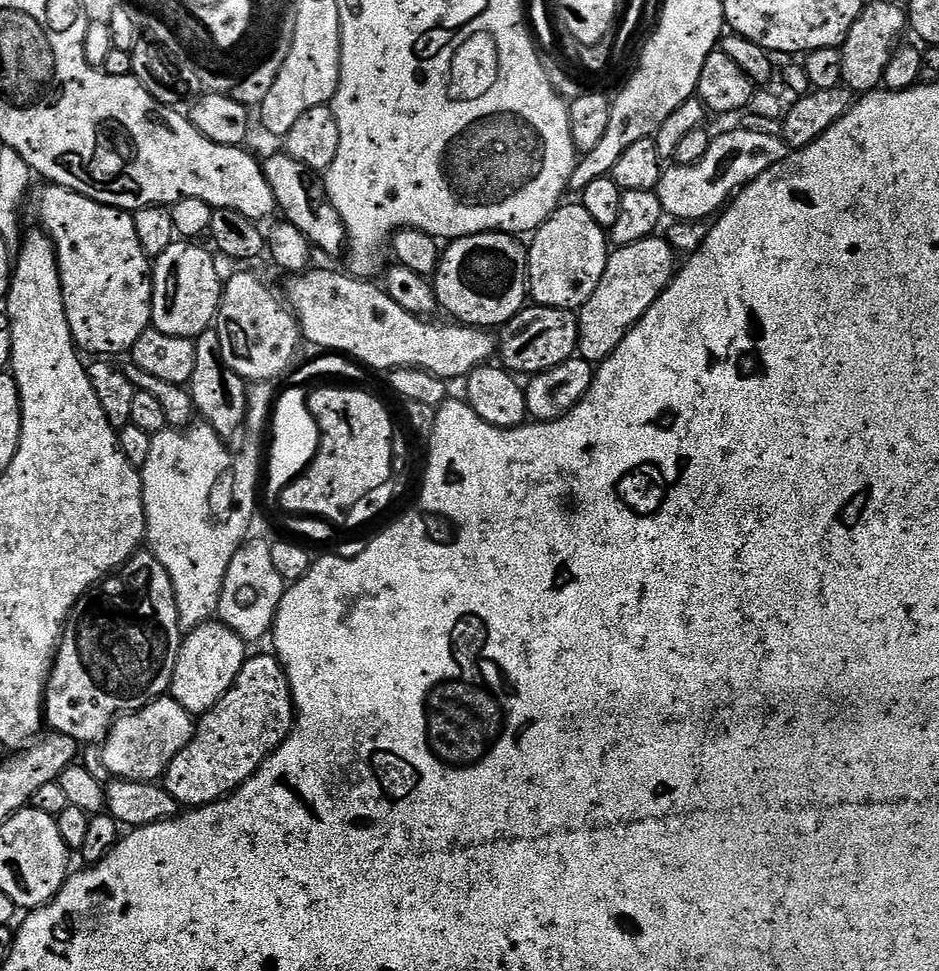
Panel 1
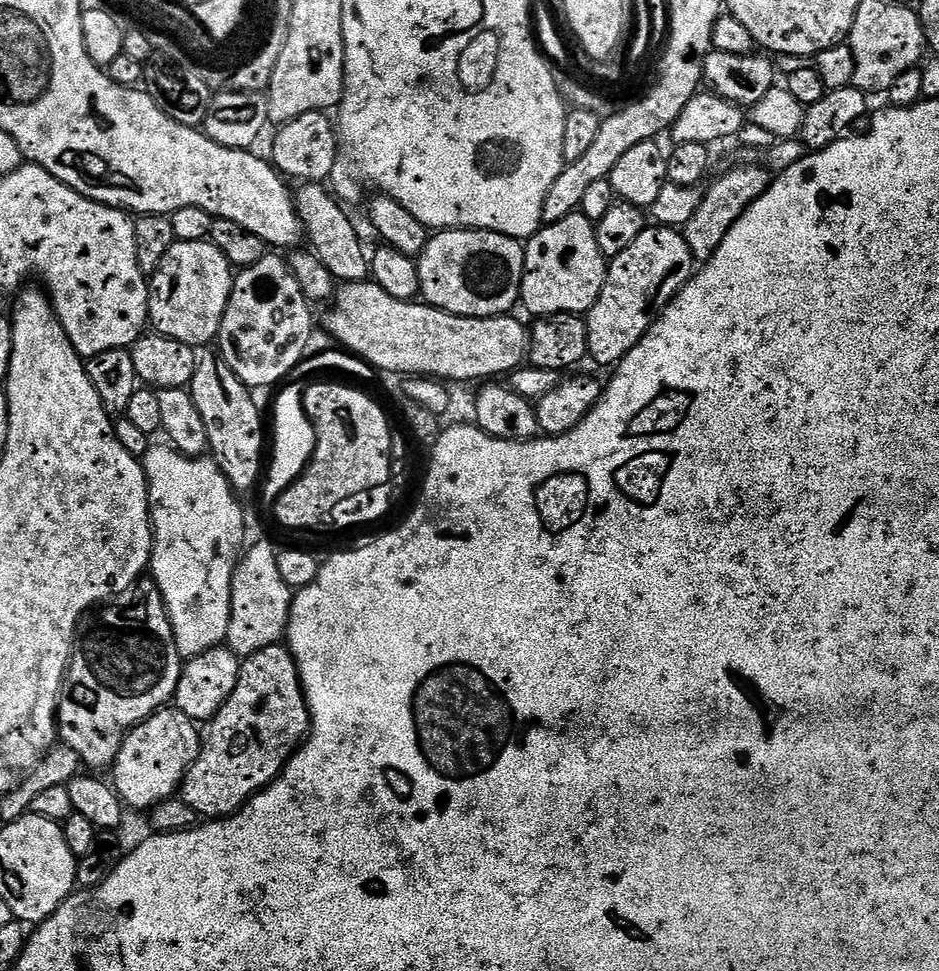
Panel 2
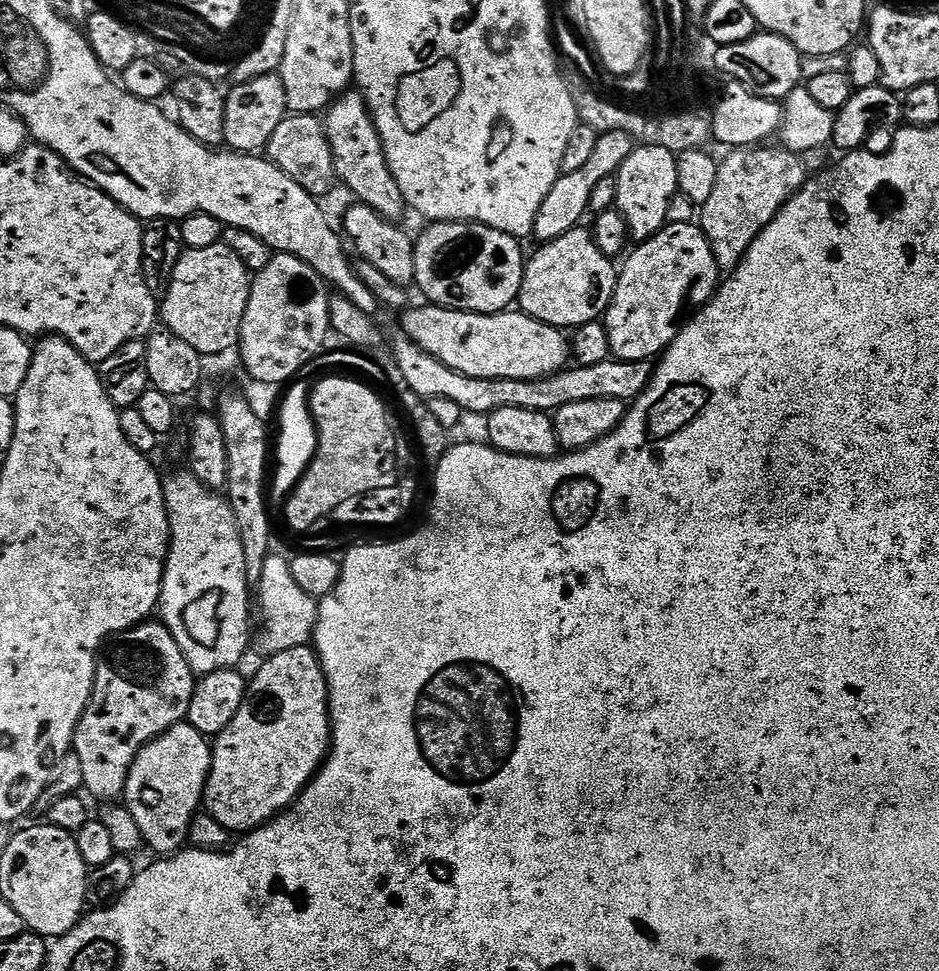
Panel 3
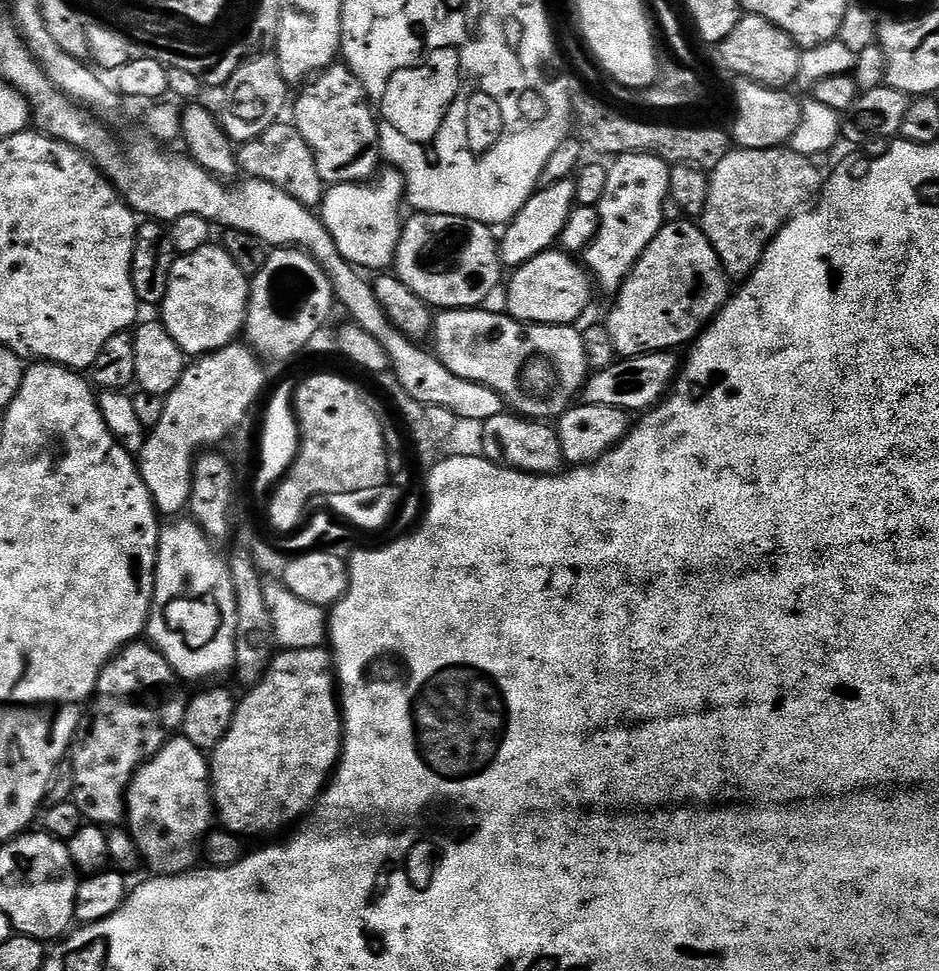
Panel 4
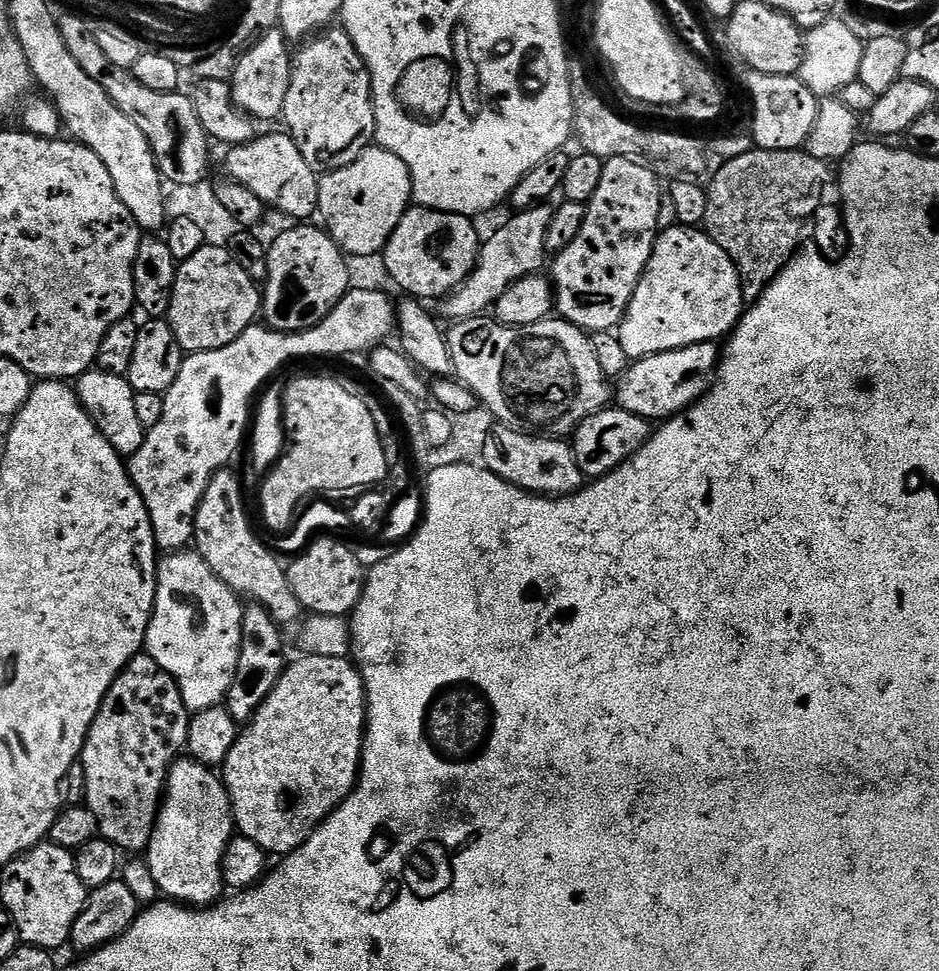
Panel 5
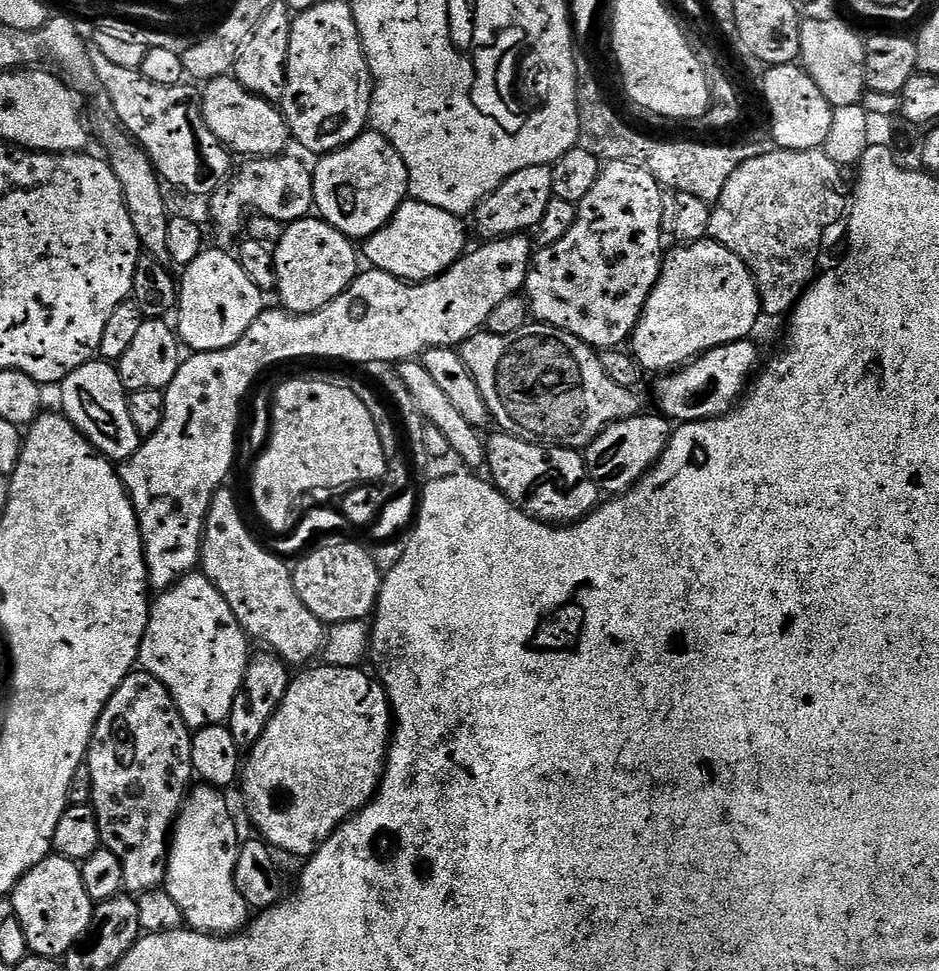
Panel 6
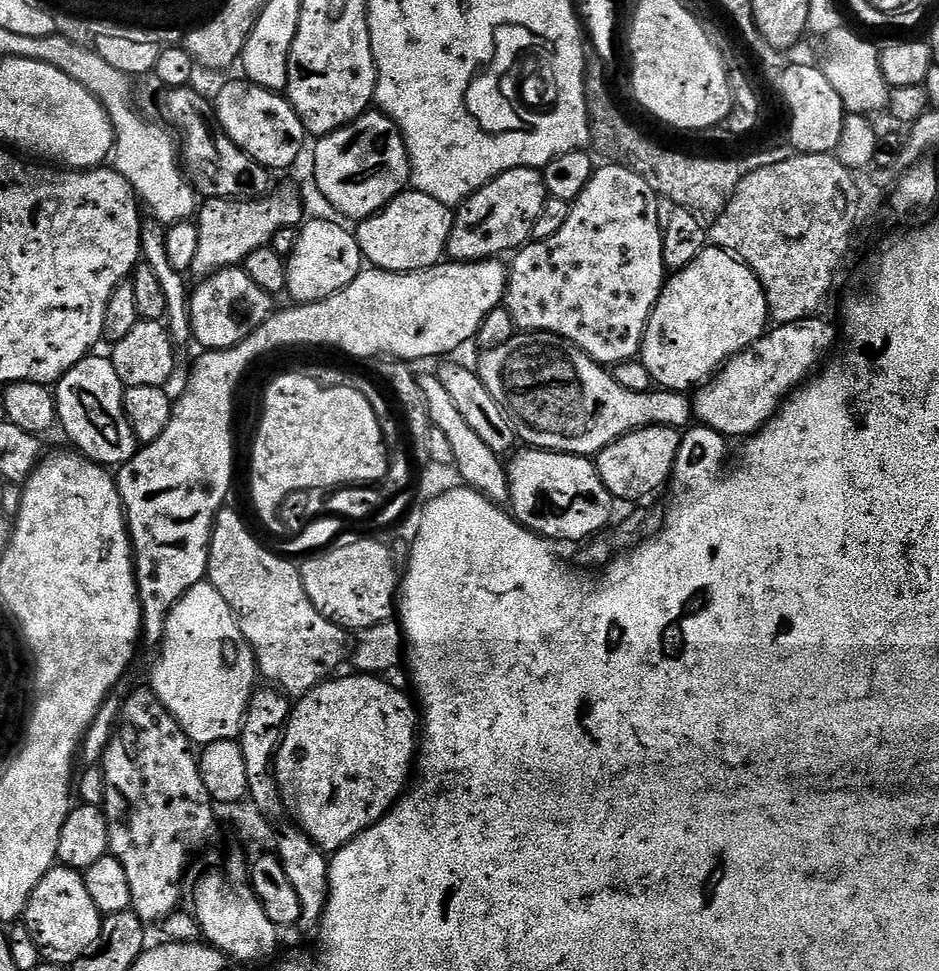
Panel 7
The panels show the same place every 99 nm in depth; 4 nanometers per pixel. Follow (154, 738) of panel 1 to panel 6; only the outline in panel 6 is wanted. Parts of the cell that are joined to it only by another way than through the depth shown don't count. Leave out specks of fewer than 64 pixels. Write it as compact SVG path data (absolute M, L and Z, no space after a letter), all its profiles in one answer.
M193 787L176 818L168 852L166 890L170 898L174 898L178 910L182 910L187 927L209 934L235 934L250 920L248 903L246 898L242 898L236 885L236 867L240 858L242 835L240 836L239 830L236 829L236 820L232 817L232 812L228 809L228 800L224 796L227 795L219 788Z

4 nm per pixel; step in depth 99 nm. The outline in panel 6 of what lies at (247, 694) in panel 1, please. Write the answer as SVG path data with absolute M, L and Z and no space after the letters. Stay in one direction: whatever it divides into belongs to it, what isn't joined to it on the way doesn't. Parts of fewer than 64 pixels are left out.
M321 663L317 666L308 666L304 672L293 675L292 684L288 687L286 698L282 700L282 706L270 720L270 726L262 734L260 741L250 749L242 764L242 784L244 780L244 800L248 803L248 812L256 823L256 828L261 837L269 840L281 853L289 852L292 856L311 857L319 845L324 844L336 833L344 821L361 812L366 805L371 804L372 797L380 789L380 781L384 779L384 766L388 763L388 750L392 733L394 731L394 717L392 703L388 700L388 690L375 675L367 676L363 667L339 668L333 664Z

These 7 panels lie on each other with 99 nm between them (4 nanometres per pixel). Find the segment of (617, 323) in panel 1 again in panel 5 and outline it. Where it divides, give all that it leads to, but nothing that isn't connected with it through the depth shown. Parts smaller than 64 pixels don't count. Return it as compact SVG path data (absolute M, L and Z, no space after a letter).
M677 226L674 228L661 231L656 238L656 244L652 247L652 257L646 266L646 270L642 274L642 278L638 282L638 290L634 290L634 298L630 300L630 306L626 310L624 320L621 322L618 335L622 342L622 350L626 350L629 361L641 360L650 354L662 354L666 350L678 350L686 346L694 346L702 342L720 342L725 339L732 331L736 329L736 324L746 311L746 301L744 299L744 284L740 280L738 270L734 266L734 262L730 258L730 254L726 254L726 250L722 250L722 246L718 246L718 242L714 242L708 237L707 232L696 226Z

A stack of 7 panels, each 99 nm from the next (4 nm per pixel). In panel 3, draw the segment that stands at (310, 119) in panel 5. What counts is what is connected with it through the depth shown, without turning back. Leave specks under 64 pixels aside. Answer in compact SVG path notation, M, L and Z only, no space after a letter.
M345 91L327 109L326 114L328 117L323 117L322 123L328 145L332 148L332 171L335 179L341 180L357 196L355 199L359 203L375 210L384 220L399 221L399 216L406 212L402 190L398 190L398 182L394 182L390 174L384 158L384 148L380 145L380 137L372 125L363 97L355 91Z

